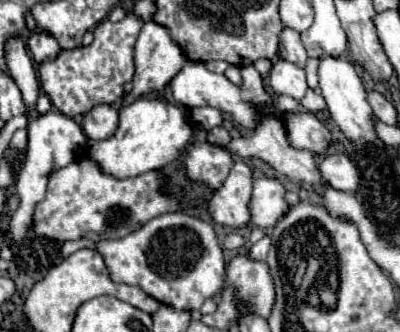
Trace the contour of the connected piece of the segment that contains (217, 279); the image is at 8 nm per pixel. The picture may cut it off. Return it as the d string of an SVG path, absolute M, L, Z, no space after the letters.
M181 212L157 216L119 240L93 242L81 238L65 242L61 254L69 256L81 248L93 248L103 256L113 282L139 286L161 304L177 310L201 308L201 304L219 294L225 284L225 260L211 224Z

